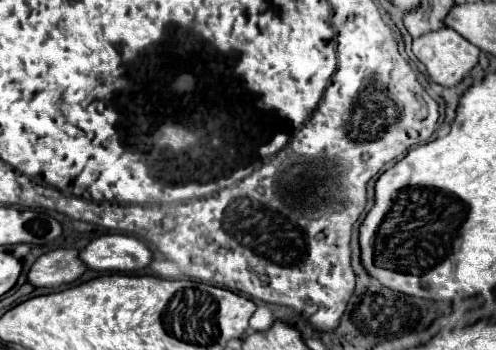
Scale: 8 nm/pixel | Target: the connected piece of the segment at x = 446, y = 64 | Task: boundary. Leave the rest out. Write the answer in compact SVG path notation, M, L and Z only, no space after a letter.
M449 27L429 31L429 33L423 33L421 37L413 39L413 53L427 67L429 77L435 83L443 85L443 87L457 85L479 61L479 49L473 43L469 43L465 37L461 37L457 31L449 29Z

